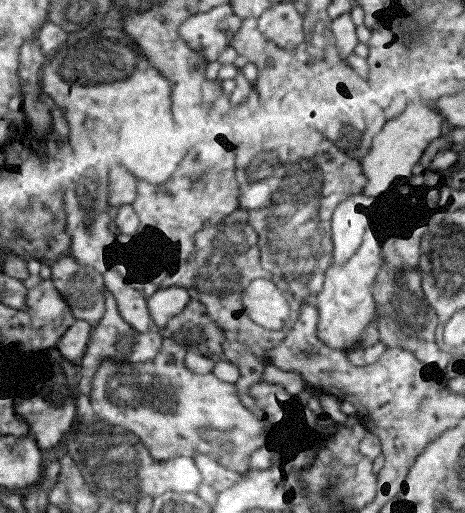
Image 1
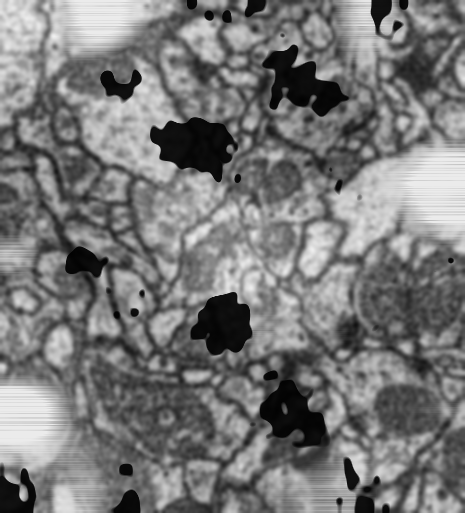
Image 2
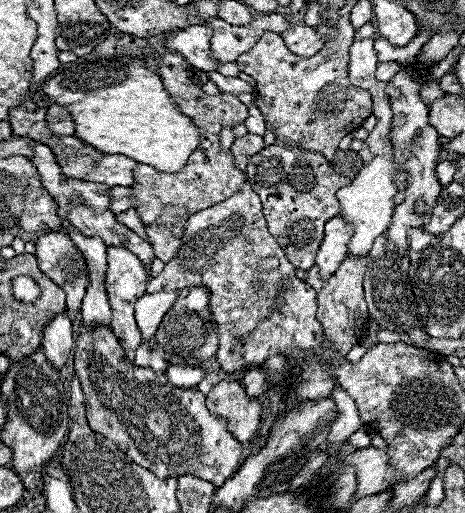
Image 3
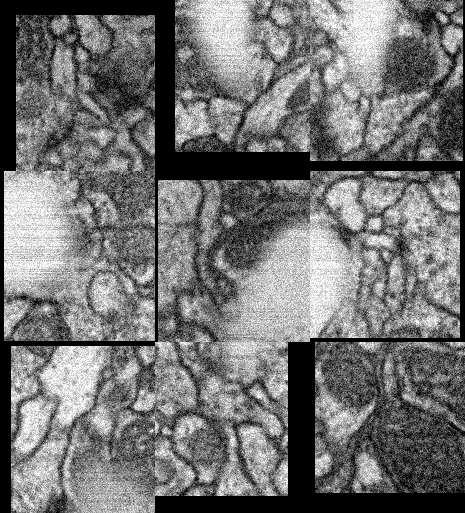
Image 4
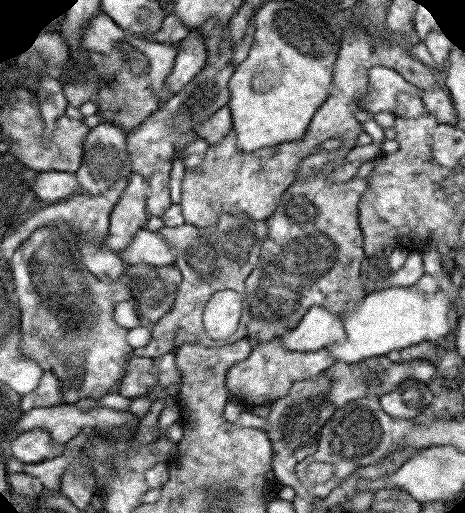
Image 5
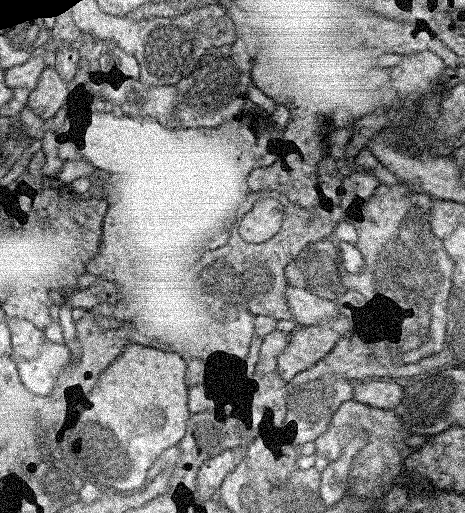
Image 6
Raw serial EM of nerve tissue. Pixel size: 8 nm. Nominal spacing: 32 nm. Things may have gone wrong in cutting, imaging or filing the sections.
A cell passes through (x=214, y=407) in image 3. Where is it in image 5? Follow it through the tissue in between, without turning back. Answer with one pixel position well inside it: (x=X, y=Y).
(x=137, y=381)

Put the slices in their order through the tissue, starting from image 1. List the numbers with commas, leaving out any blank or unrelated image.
1, 5, 6, 4, 2, 3

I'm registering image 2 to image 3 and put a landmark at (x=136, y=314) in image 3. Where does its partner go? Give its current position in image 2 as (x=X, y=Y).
(x=148, y=329)

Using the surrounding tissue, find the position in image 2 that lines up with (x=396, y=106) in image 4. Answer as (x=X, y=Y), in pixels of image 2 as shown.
(x=399, y=445)

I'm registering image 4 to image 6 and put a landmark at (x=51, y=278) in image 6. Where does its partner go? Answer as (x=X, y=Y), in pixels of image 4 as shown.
(x=422, y=242)

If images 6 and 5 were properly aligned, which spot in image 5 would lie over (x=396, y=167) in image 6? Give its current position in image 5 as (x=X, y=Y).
(x=108, y=412)

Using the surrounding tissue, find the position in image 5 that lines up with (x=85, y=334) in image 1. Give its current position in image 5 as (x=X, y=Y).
(x=71, y=191)

